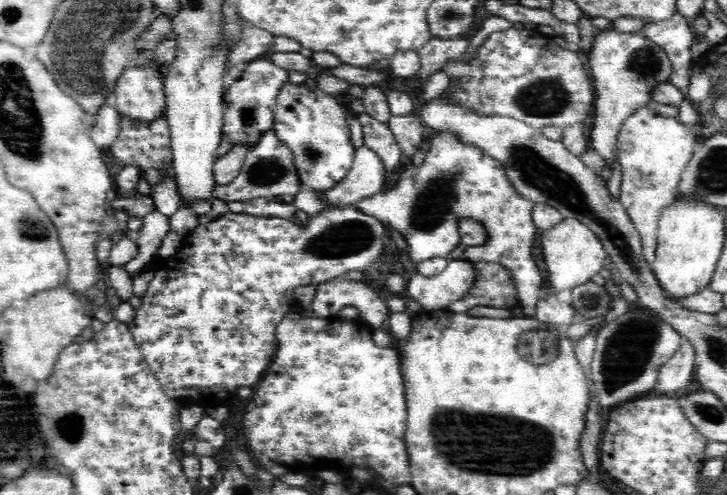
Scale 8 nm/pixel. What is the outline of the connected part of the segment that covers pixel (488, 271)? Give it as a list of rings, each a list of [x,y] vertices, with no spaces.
[[[474,261],[475,280],[470,290],[460,299],[449,304],[449,308],[455,313],[466,313],[474,306],[492,306],[492,308],[506,308],[512,310],[520,305],[517,284],[514,284],[513,273],[504,265],[496,261]]]

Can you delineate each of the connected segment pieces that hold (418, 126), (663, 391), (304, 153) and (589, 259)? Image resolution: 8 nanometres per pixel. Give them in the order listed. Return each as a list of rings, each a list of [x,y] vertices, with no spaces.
[[[410,112],[406,115],[394,116],[392,115],[388,122],[390,131],[394,133],[396,142],[402,148],[402,154],[412,157],[416,148],[423,142],[422,130],[424,125],[422,124],[420,116]]]
[[[684,340],[674,356],[660,368],[658,381],[653,389],[660,397],[668,397],[670,392],[689,386],[694,367],[696,367],[696,349],[694,344]]]
[[[306,83],[282,84],[273,108],[275,136],[293,156],[293,166],[302,186],[314,191],[330,191],[348,174],[355,155],[355,146],[350,138],[348,118],[355,114],[348,112],[334,95],[318,89],[310,90]]]
[[[564,219],[550,230],[544,230],[540,238],[542,242],[542,254],[550,280],[550,288],[554,293],[565,289],[572,290],[579,284],[590,281],[590,278],[598,274],[604,268],[604,260],[608,256],[602,241],[582,221],[576,219]]]

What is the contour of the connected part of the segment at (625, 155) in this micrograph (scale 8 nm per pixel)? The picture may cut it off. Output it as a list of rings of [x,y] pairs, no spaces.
[[[653,104],[642,106],[623,122],[617,136],[617,159],[622,180],[619,201],[639,232],[642,254],[648,264],[655,260],[657,228],[662,210],[671,204],[674,188],[694,154],[694,126],[680,120],[661,116]]]

